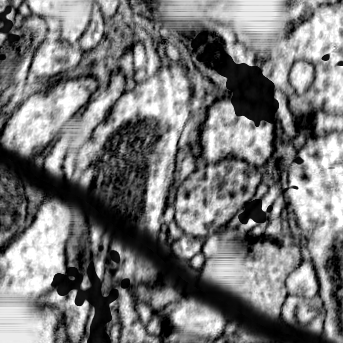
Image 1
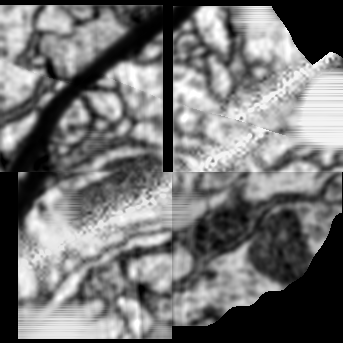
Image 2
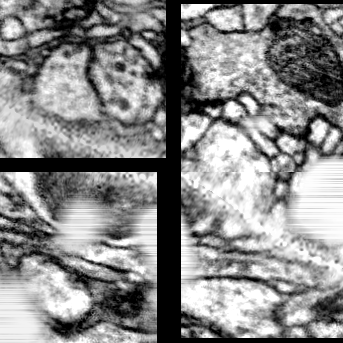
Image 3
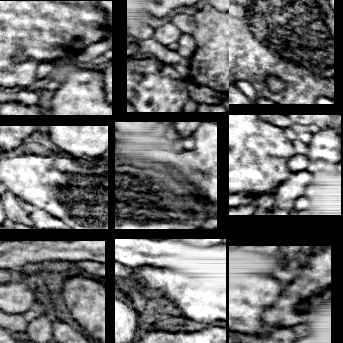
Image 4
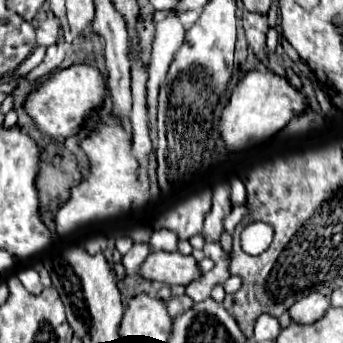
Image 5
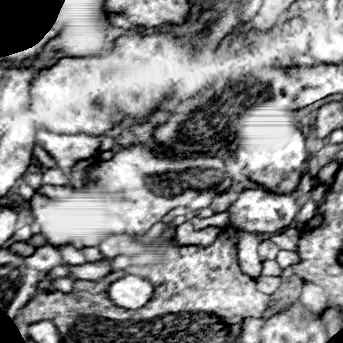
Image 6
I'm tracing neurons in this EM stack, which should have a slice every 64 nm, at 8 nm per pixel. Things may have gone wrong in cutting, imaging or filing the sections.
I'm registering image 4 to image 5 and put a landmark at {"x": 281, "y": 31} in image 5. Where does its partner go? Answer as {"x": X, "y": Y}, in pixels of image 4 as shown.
{"x": 13, "y": 89}

